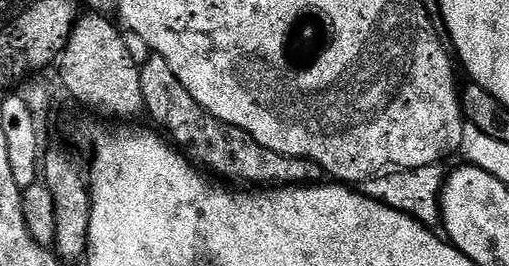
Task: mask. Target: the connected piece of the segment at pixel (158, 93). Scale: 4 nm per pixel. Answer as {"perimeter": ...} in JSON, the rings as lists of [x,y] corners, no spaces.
{"perimeter":[[[151,54],[148,62],[140,65],[140,90],[144,90],[145,115],[155,120],[153,123],[181,149],[187,160],[207,173],[215,172],[210,173],[215,177],[223,176],[218,177],[223,181],[238,186],[305,186],[323,179],[322,167],[316,162],[276,154],[276,150],[260,146],[260,142],[253,140],[244,130],[228,126],[220,122],[220,118],[208,114],[204,106],[180,86],[176,74],[168,70],[168,62],[157,54]]]}

